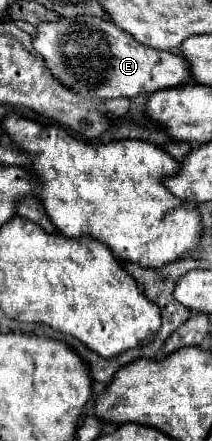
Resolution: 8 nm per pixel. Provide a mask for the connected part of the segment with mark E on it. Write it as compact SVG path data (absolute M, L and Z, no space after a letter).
M94 16L62 18L60 22L40 24L34 48L46 60L52 76L82 96L136 98L192 82L190 64L184 56L178 52L154 52L152 48L142 48L142 44L130 40L118 26Z

